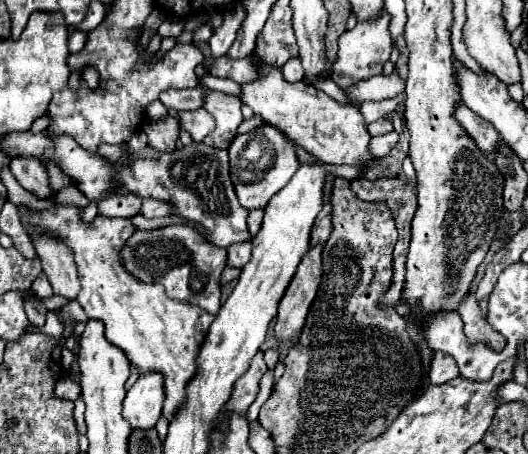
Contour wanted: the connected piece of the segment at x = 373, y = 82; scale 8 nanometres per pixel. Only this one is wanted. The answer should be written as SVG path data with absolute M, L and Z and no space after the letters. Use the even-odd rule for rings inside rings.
M392 72L390 76L372 76L364 82L356 82L356 86L348 86L348 90L344 90L344 94L348 94L348 98L352 98L352 102L368 102L368 100L388 100L394 98L398 94L404 92L404 80L400 78L398 72Z

